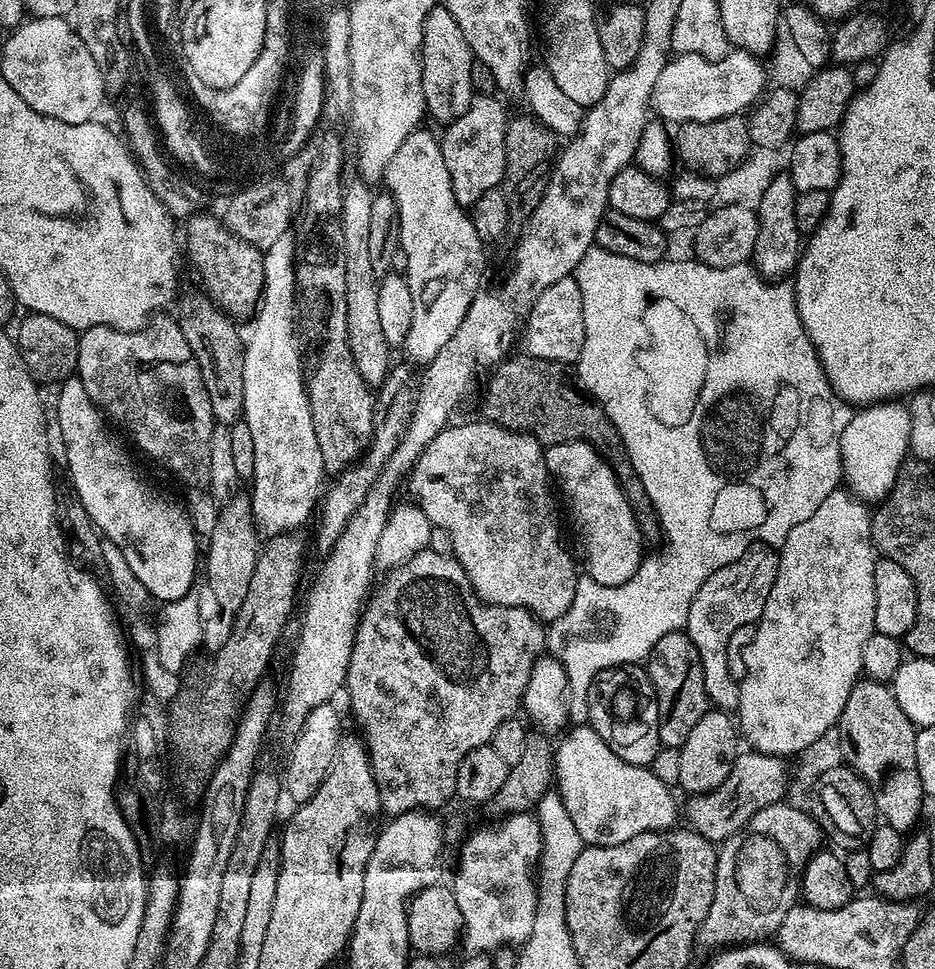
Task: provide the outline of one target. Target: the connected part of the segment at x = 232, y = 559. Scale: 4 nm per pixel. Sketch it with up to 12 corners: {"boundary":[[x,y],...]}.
{"boundary":[[233,495],[194,592],[212,654],[226,646],[258,555],[251,499]]}

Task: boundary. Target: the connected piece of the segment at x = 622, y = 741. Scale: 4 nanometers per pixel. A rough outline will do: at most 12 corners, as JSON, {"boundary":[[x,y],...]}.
{"boundary":[[632,666],[588,691],[587,723],[618,758],[656,763],[658,702]]}

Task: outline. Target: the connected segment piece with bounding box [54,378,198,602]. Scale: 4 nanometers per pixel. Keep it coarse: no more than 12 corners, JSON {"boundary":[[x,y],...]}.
{"boundary":[[79,378],[54,424],[71,487],[153,601],[191,593],[189,513],[132,469]]}

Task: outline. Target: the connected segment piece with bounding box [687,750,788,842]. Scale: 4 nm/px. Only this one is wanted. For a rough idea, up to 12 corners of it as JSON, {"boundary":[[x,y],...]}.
{"boundary":[[741,751],[726,782],[689,795],[713,842],[739,836],[788,792],[785,757]]}

